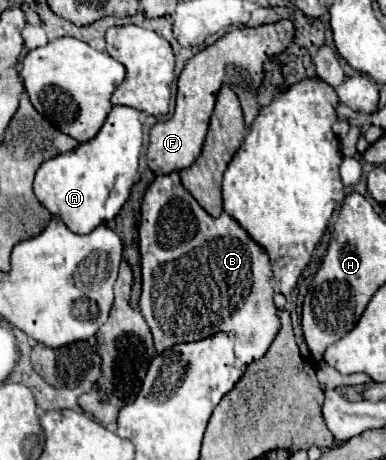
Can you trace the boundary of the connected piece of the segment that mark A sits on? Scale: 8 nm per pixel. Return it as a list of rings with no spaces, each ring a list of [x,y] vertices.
[[[114,106],[94,140],[42,162],[34,178],[34,194],[40,204],[48,208],[52,216],[60,218],[72,232],[88,234],[96,226],[112,220],[128,200],[138,170],[140,148],[140,112],[130,106]]]

